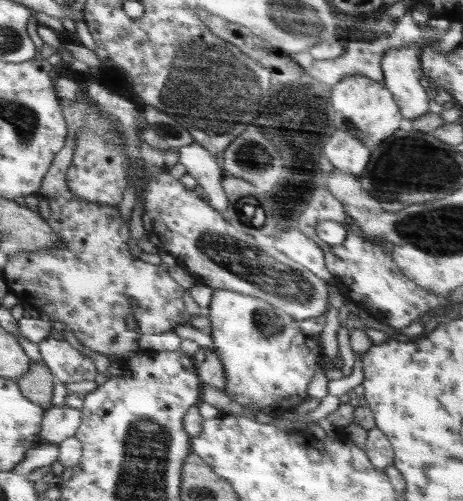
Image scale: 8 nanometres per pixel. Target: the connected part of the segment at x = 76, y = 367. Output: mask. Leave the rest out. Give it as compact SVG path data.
M48 337L38 343L43 363L55 374L57 381L80 383L96 377L96 364L90 357L81 355L68 342Z

